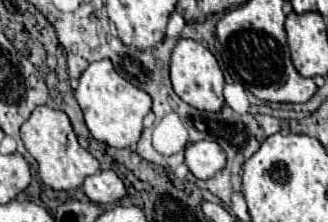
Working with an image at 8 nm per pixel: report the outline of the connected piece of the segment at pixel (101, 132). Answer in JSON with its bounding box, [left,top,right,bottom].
[74,58,152,148]

